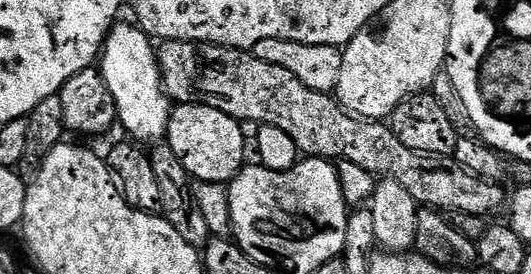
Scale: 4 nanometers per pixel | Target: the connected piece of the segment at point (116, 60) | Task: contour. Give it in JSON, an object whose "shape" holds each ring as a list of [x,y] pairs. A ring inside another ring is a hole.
{"shape":[[[130,25],[111,27],[101,51],[101,73],[109,92],[113,92],[118,125],[123,125],[136,143],[159,144],[166,139],[173,102],[163,89],[163,75],[159,72],[157,50],[152,39],[138,25]]]}

